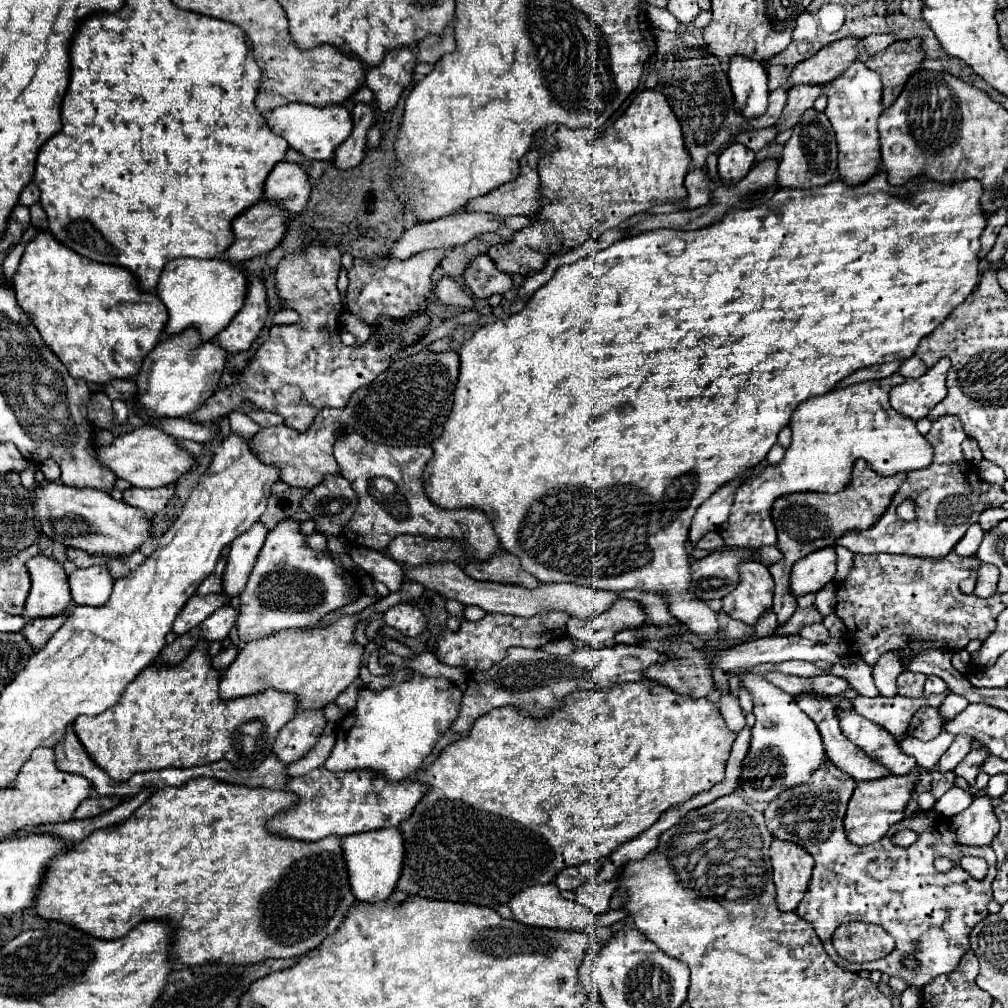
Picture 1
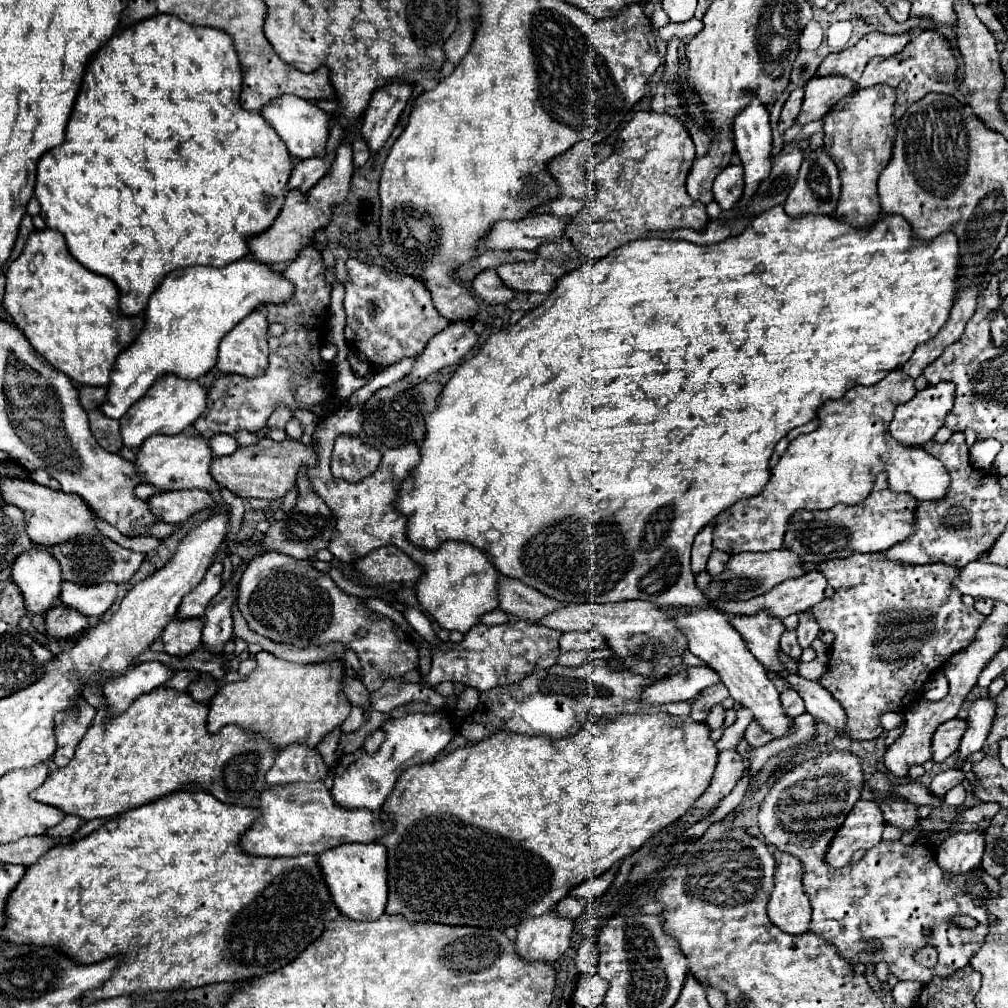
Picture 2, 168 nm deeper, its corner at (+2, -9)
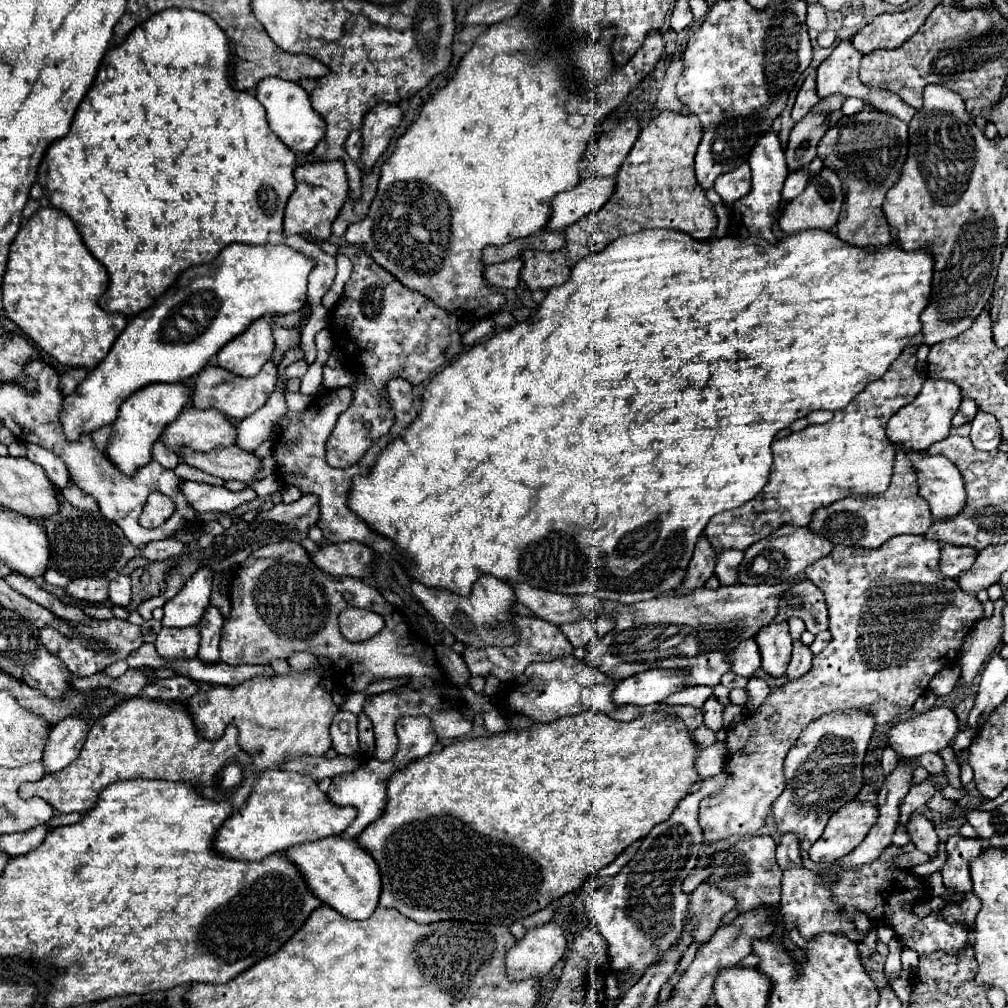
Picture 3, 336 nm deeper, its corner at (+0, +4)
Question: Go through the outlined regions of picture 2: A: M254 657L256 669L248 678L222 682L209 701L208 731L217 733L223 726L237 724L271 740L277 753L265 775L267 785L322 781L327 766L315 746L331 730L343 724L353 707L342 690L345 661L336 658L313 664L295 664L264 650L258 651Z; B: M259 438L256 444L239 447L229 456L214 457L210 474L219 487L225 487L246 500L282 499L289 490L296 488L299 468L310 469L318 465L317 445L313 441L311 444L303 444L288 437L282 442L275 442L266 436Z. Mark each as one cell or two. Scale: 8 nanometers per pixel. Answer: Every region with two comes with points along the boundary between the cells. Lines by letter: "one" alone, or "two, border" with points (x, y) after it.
A: two, border (314, 747), (295, 741), (277, 750)
B: one

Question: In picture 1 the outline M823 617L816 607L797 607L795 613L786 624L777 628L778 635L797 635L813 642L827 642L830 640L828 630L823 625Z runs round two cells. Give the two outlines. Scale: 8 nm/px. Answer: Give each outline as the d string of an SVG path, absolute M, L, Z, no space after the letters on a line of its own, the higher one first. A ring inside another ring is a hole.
M814 606L805 608L797 607L790 620L777 628L777 634L781 636L797 635L804 625L820 623L823 622L824 619L825 617L823 617Z
M823 622L804 625L799 634L800 637L805 637L805 639L810 639L813 642L827 642L830 640L828 630L826 630Z

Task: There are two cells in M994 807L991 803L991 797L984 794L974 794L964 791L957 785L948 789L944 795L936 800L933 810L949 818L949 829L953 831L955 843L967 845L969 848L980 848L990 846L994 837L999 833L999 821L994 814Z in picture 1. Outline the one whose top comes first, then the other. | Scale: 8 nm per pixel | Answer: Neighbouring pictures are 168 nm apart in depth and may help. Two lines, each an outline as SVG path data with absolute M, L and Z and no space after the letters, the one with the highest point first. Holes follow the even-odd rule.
M954 785L954 787L948 789L944 795L936 800L933 810L942 814L943 817L952 818L960 811L967 809L977 796L978 794L964 791L964 789Z
M982 792L967 809L949 818L949 829L953 831L955 843L969 848L990 846L999 833L994 809L991 797Z

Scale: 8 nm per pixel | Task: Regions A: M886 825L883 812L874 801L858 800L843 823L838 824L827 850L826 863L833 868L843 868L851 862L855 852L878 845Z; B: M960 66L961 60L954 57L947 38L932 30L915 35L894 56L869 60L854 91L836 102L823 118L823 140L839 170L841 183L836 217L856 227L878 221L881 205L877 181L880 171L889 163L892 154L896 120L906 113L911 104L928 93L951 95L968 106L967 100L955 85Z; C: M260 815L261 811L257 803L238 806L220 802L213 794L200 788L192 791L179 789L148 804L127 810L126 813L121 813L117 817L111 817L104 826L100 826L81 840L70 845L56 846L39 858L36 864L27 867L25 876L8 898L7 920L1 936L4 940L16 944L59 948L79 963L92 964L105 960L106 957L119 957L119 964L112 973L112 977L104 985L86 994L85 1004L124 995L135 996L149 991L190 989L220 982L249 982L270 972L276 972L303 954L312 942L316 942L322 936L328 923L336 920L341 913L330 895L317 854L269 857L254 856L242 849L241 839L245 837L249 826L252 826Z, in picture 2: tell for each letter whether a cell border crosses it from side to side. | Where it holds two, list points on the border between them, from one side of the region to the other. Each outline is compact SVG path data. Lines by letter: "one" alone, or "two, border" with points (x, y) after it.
A: one
B: two, border (856, 86), (869, 86), (878, 83), (889, 85), (896, 94), (893, 113), (896, 119)
C: one

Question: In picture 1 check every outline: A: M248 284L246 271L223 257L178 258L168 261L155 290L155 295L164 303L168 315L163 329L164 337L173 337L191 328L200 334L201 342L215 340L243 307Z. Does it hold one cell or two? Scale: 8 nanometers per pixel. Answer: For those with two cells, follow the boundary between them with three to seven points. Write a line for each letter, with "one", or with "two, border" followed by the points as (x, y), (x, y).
A: one

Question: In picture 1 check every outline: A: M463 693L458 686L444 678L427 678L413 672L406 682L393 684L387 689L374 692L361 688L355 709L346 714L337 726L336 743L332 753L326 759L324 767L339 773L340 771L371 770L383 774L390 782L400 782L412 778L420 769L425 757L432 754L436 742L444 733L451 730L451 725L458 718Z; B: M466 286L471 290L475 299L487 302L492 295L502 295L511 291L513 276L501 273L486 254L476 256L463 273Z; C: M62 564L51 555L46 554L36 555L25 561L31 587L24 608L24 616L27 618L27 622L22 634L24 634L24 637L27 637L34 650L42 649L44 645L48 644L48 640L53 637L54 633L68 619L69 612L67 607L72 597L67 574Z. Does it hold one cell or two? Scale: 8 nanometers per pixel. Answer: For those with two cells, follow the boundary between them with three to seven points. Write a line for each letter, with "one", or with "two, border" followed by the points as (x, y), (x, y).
A: one
B: one
C: two, border (67, 611), (54, 616), (27, 620)

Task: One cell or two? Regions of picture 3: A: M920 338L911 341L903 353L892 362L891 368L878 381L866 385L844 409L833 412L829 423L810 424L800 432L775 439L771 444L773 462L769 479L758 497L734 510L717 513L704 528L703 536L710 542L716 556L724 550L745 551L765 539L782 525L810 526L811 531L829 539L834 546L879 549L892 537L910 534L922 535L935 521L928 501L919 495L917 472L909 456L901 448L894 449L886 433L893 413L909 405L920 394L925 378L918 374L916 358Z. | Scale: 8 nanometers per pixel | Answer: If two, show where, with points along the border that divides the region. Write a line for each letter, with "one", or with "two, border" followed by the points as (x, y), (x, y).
A: two, border (895, 449), (890, 482), (883, 492), (846, 496), (818, 508), (809, 520), (809, 525)

